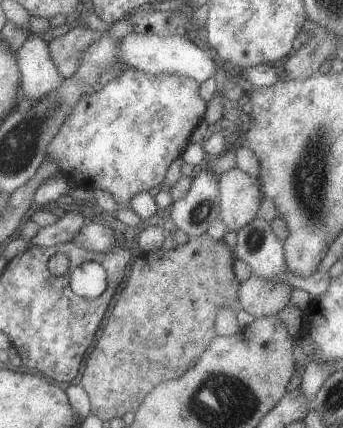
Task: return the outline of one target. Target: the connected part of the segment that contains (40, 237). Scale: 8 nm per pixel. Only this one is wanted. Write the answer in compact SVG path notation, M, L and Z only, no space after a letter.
M77 210L67 211L64 217L50 226L41 227L29 240L32 246L54 247L63 243L72 242L72 237L86 224L85 216Z

